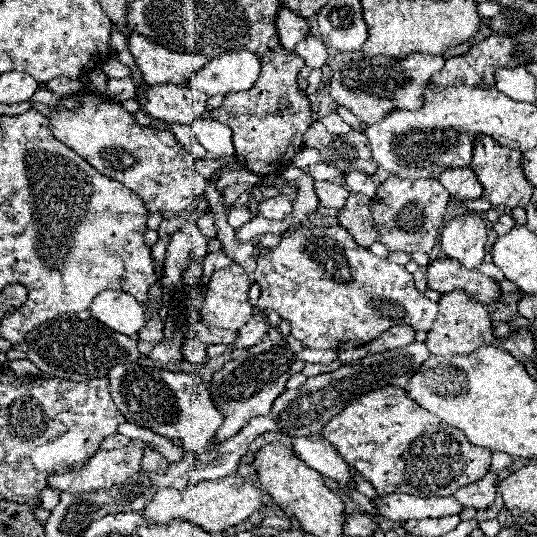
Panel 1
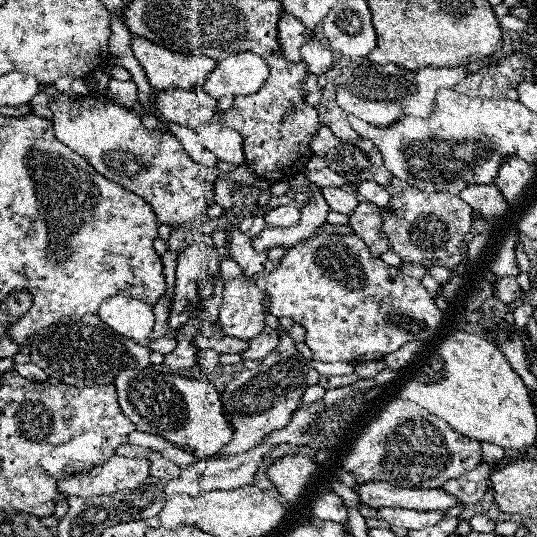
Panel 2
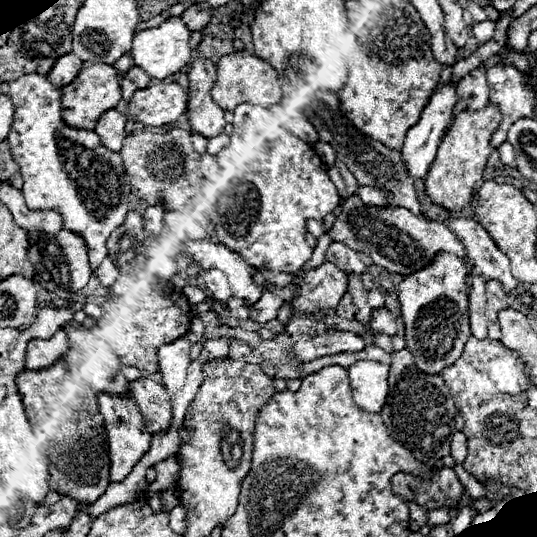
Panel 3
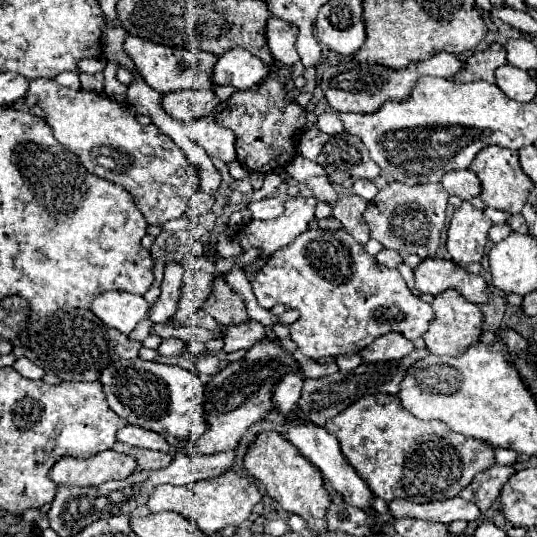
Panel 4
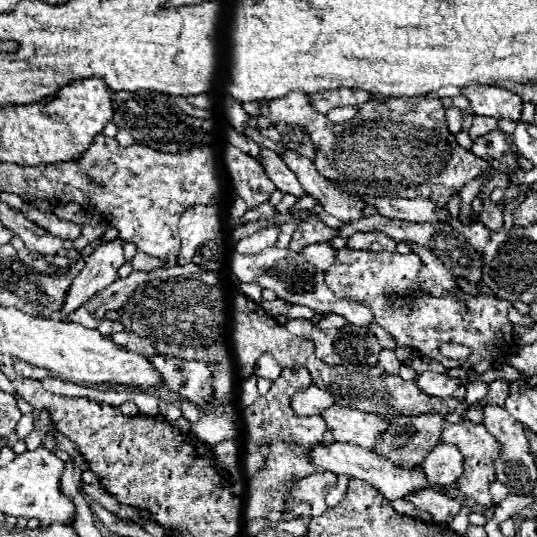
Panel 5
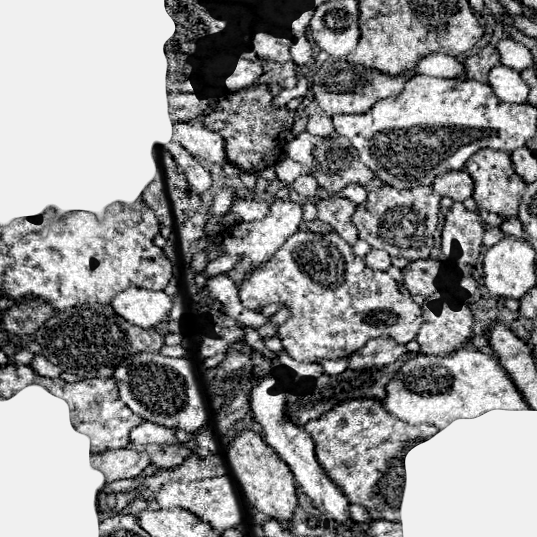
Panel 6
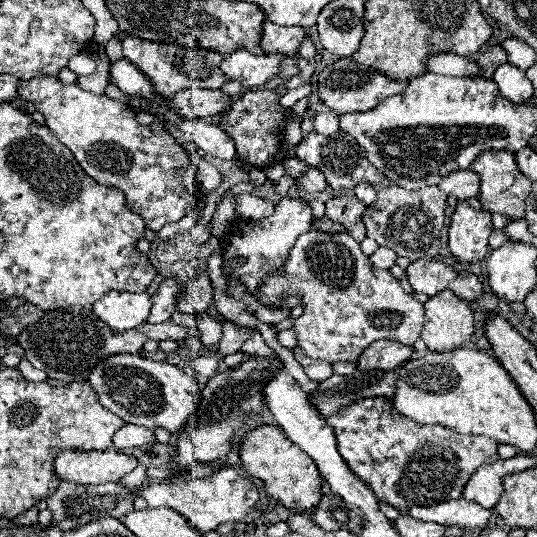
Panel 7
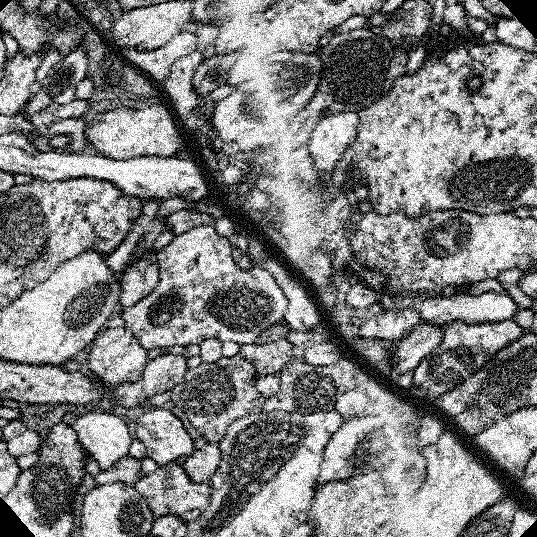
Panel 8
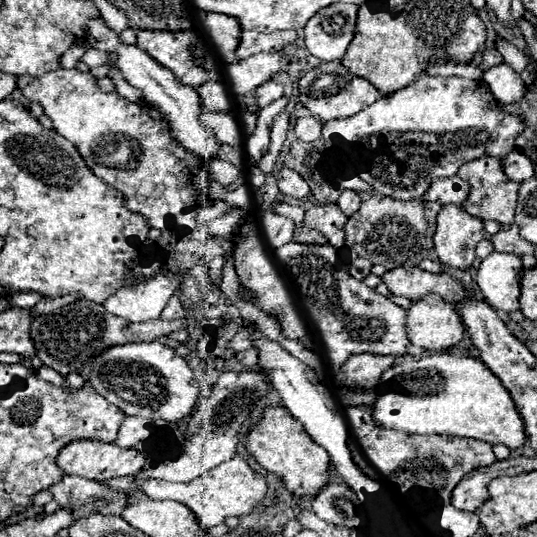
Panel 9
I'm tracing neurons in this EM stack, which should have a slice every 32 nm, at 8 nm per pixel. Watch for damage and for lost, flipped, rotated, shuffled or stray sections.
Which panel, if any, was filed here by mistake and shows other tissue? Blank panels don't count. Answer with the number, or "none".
5

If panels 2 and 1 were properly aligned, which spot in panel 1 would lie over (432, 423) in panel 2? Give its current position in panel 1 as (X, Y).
(449, 434)

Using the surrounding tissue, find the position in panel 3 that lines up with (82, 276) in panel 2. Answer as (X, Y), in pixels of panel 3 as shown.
(350, 440)

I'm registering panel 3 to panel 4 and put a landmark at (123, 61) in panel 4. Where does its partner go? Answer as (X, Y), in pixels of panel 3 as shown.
(138, 477)

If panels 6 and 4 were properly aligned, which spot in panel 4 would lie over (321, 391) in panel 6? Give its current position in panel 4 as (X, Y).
(337, 388)

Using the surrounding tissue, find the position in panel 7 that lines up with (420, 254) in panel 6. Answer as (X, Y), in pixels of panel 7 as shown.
(427, 253)

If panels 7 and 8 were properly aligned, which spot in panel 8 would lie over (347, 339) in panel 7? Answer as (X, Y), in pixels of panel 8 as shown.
(180, 267)

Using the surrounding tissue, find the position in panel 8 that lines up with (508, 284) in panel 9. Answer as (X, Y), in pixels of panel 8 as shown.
(94, 436)

